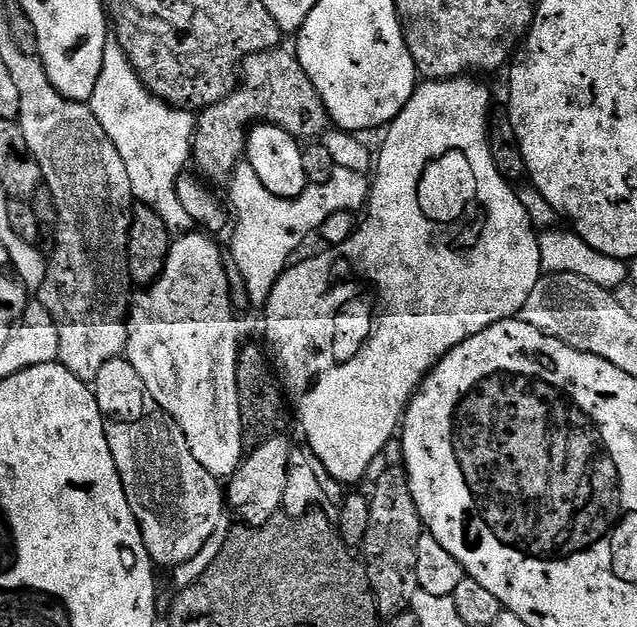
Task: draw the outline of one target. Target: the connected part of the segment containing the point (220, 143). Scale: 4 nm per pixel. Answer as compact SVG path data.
M278 48L264 50L261 54L252 54L240 67L237 89L223 100L216 102L214 106L209 106L196 115L191 151L192 165L197 165L196 173L210 183L221 181L224 183L226 180L232 179L233 171L242 165L245 158L245 144L254 124L278 126L283 128L283 132L287 132L298 140L320 139L330 129L331 119L325 113L325 106L321 103L319 92L315 92L315 84L311 84L307 72L303 72L296 53L289 51L288 54L285 48Z

